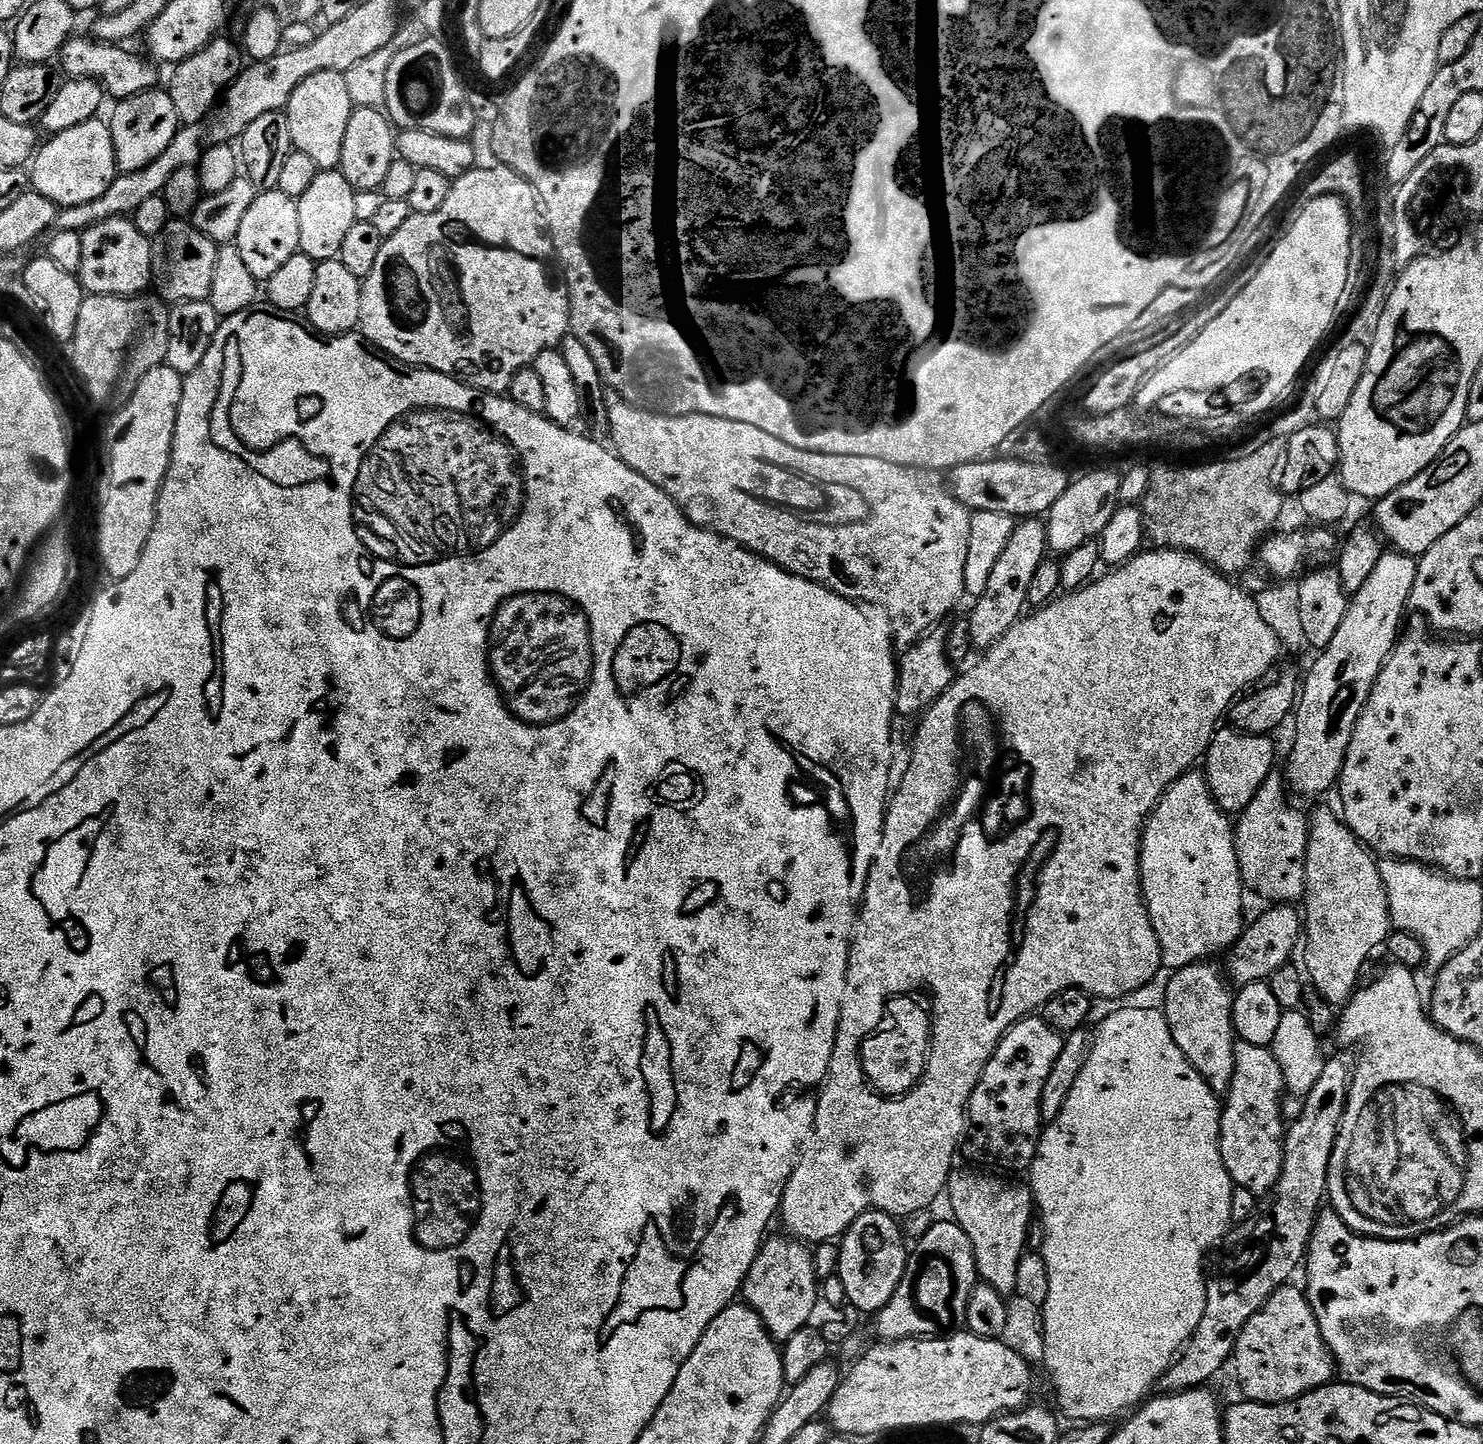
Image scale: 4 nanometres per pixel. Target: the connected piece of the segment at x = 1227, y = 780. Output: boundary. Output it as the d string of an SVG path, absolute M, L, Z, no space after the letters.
M1231 726L1221 727L1212 735L1208 751L1202 757L1202 775L1221 812L1239 814L1250 806L1254 794L1262 788L1262 782L1277 767L1276 748L1272 742L1267 736L1237 732Z

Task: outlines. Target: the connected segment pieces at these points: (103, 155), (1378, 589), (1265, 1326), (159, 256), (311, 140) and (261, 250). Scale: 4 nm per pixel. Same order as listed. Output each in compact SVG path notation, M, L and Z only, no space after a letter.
M97 118L49 135L48 141L37 147L30 161L31 191L42 194L42 198L50 198L57 209L83 206L86 202L94 202L94 198L102 198L118 175L112 130L102 121Z
M1381 551L1378 566L1374 566L1370 578L1362 582L1362 590L1351 593L1345 618L1337 634L1316 656L1318 658L1313 662L1308 677L1305 680L1303 677L1294 713L1296 737L1292 740L1292 753L1288 756L1288 772L1286 771L1286 784L1293 793L1296 791L1300 796L1320 796L1323 792L1328 792L1331 788L1333 791L1337 787L1354 726L1370 698L1372 687L1385 660L1396 647L1397 639L1401 635L1400 623L1404 620L1404 611L1407 613L1410 608L1408 599L1414 590L1416 565L1417 561L1403 552Z
M1285 1286L1273 1293L1272 1297L1246 1322L1246 1326L1238 1334L1236 1345L1232 1350L1230 1372L1240 1387L1245 1401L1253 1404L1285 1404L1291 1400L1299 1400L1306 1393L1331 1384L1334 1380L1334 1361L1320 1337L1316 1315L1308 1304L1308 1298L1303 1287Z
M169 222L154 238L152 245L152 278L159 299L173 305L191 300L207 300L210 282L214 282L214 262L218 245L206 238L188 222Z
M319 72L306 78L306 82L294 90L286 109L293 149L306 154L321 170L339 169L342 142L353 111L354 105L350 90L346 90L343 72Z
M279 190L260 192L254 198L254 206L250 206L249 212L246 213L234 243L241 251L242 259L245 260L250 274L254 274L258 282L267 282L280 267L290 262L295 252L300 251L296 201Z

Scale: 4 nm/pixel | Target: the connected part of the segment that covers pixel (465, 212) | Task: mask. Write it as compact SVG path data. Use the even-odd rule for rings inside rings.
M477 166L465 176L459 176L452 181L450 195L439 210L434 210L434 214L412 215L394 235L385 239L382 251L374 262L374 270L370 270L370 274L362 282L360 328L369 344L376 345L403 364L453 376L455 380L460 380L479 392L504 394L507 393L510 382L514 382L514 374L518 374L518 370L535 365L538 354L559 349L564 337L570 332L570 306L567 291L563 287L556 288L555 282L548 277L548 259L553 259L554 249L542 227L542 208L536 192L514 170L503 166L495 167Z

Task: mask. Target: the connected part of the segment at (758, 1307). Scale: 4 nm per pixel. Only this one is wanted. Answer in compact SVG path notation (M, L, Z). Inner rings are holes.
M787 1234L769 1235L744 1279L743 1303L762 1318L766 1330L777 1342L788 1340L813 1323L812 1315L816 1312L816 1302L818 1304L818 1281L812 1254L813 1249L807 1243Z

